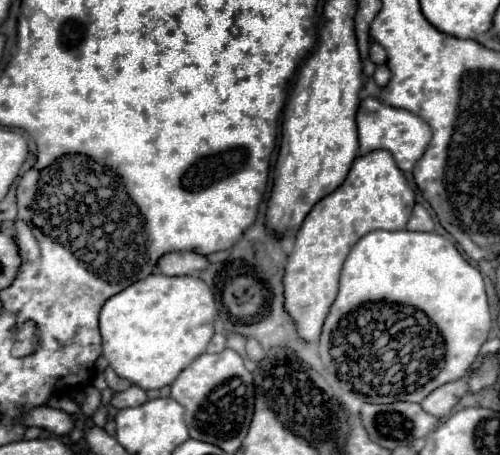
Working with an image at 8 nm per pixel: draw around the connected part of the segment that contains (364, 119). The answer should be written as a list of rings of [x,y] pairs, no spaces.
[[[364,98],[360,102],[358,114],[356,114],[356,124],[358,124],[360,154],[368,154],[378,148],[390,150],[402,172],[410,172],[414,168],[414,164],[420,160],[420,156],[424,154],[424,150],[432,138],[432,130],[422,118],[418,118],[416,114],[412,114],[408,110],[392,108],[378,98]]]

